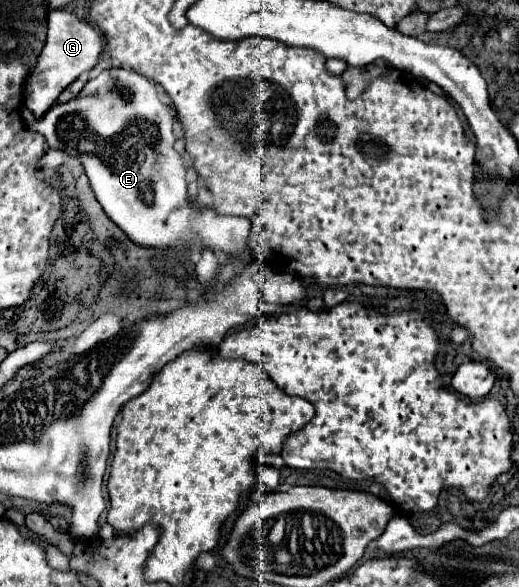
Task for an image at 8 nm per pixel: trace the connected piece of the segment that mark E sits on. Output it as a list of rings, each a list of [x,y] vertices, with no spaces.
[[[105,69],[97,77],[89,79],[81,93],[69,103],[57,103],[41,119],[35,119],[29,109],[21,113],[25,125],[31,131],[41,133],[49,147],[63,149],[71,157],[75,153],[89,177],[91,189],[109,215],[131,241],[143,247],[199,247],[199,249],[221,249],[229,257],[239,257],[249,245],[251,223],[243,217],[217,215],[213,209],[203,209],[199,205],[189,205],[185,187],[185,167],[183,157],[173,149],[173,117],[169,107],[159,99],[153,81],[147,77],[127,71],[127,69]]]

